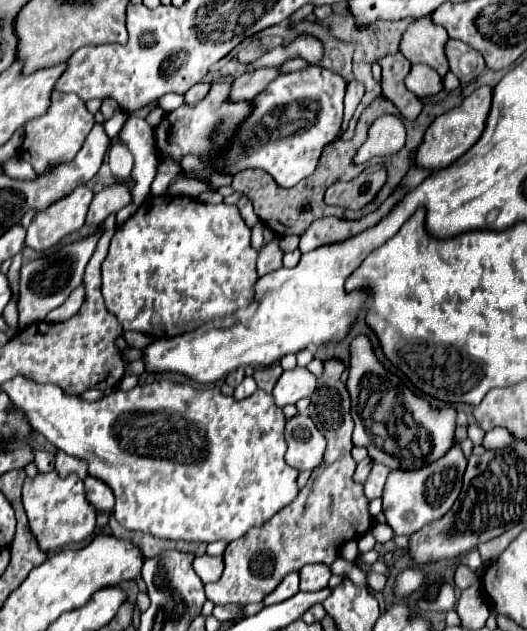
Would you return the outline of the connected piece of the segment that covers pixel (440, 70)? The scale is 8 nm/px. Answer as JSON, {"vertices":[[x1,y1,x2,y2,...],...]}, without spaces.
{"vertices":[[431,16,413,20,409,28,403,32,399,42,399,52,411,64,427,64,443,78,449,72,449,62,445,56,447,32,443,28,431,24]]}

